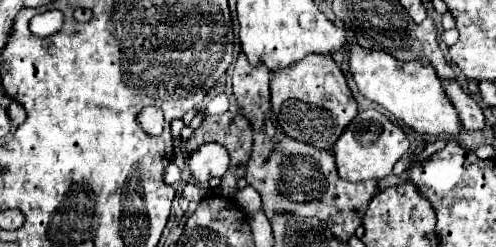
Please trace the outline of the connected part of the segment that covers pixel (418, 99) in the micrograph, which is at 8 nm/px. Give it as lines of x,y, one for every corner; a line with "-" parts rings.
357,44
349,48
349,70
357,82
359,92
391,112
399,122
421,134
457,134
461,130
459,116
445,96
437,72
429,60
401,62
383,50
369,50

